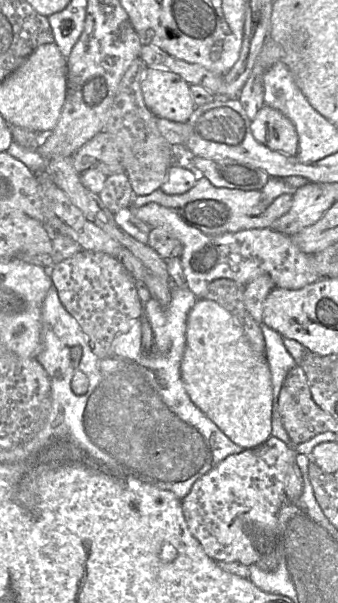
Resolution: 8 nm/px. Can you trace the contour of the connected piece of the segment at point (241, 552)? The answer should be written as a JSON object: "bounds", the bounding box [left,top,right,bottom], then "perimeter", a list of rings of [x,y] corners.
{"bounds":[182,436,295,572],"perimeter":[[[270,436],[263,444],[229,455],[199,478],[182,500],[182,510],[189,531],[204,552],[214,561],[238,562],[272,572],[278,567],[278,513],[286,500],[285,485],[289,466],[295,455],[292,445]]]}

